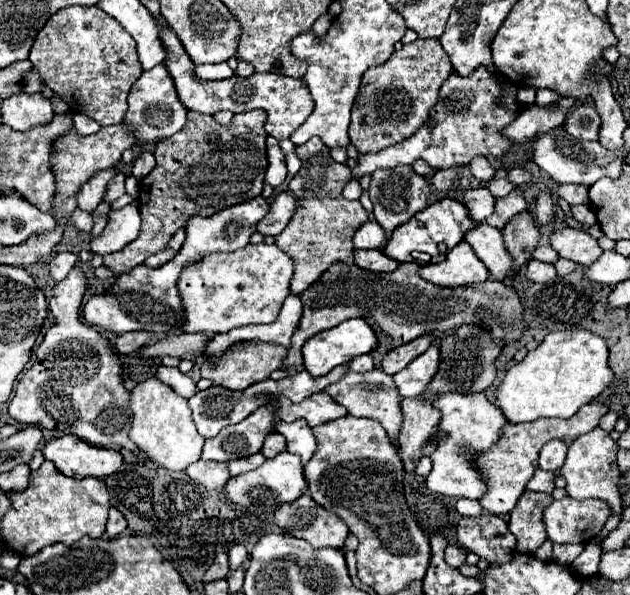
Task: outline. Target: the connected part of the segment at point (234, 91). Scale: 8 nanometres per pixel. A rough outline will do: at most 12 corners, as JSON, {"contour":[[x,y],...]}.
{"contour":[[165,18],[165,66],[187,110],[267,112],[287,140],[313,112],[303,78],[255,72],[205,82]]}

